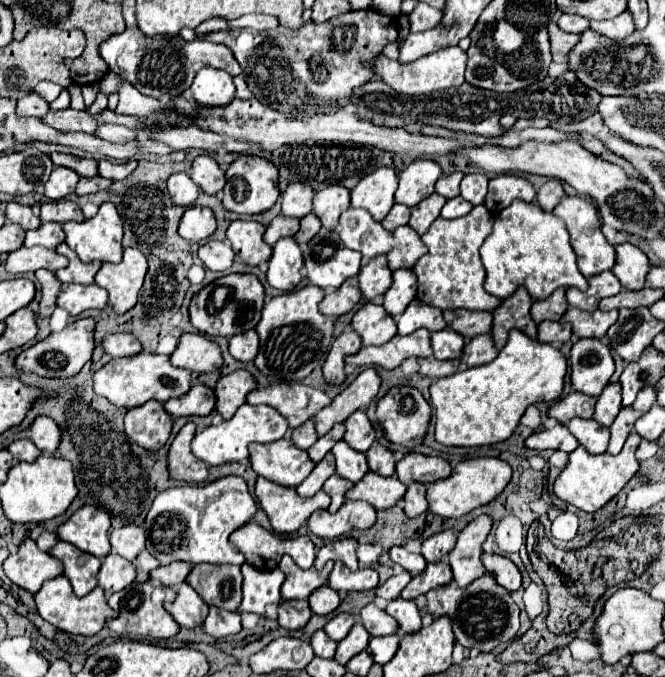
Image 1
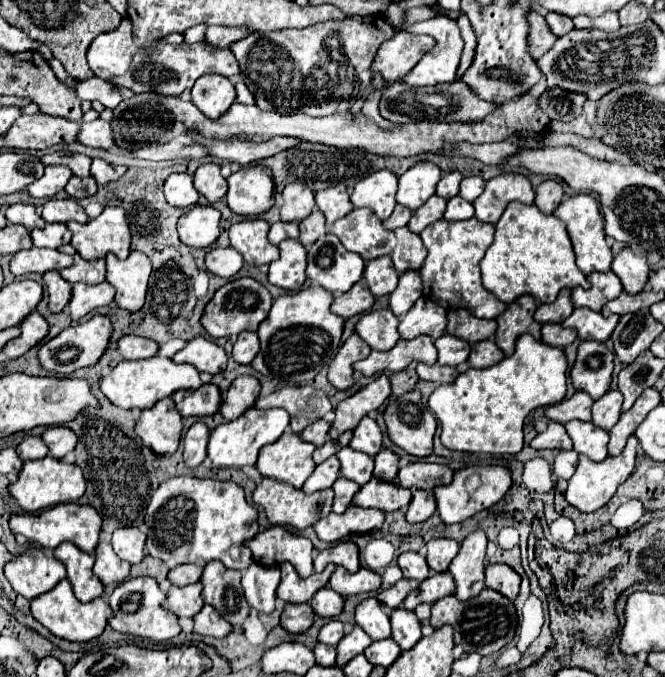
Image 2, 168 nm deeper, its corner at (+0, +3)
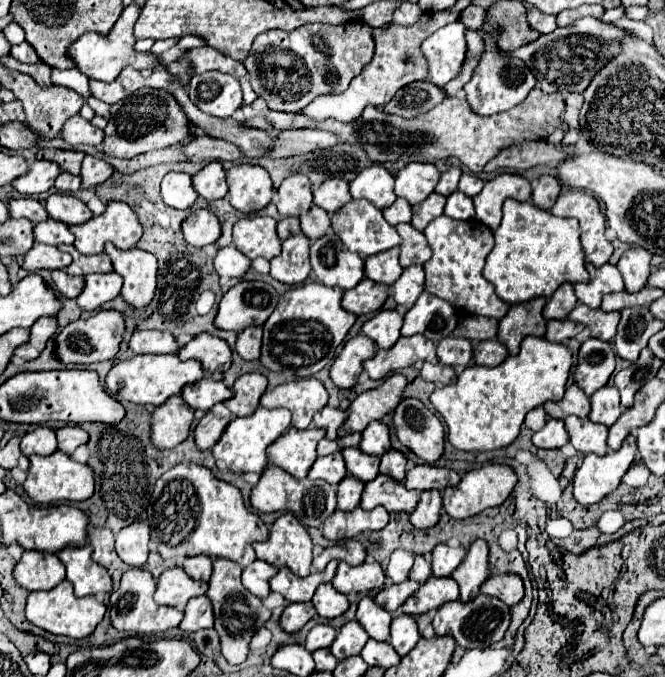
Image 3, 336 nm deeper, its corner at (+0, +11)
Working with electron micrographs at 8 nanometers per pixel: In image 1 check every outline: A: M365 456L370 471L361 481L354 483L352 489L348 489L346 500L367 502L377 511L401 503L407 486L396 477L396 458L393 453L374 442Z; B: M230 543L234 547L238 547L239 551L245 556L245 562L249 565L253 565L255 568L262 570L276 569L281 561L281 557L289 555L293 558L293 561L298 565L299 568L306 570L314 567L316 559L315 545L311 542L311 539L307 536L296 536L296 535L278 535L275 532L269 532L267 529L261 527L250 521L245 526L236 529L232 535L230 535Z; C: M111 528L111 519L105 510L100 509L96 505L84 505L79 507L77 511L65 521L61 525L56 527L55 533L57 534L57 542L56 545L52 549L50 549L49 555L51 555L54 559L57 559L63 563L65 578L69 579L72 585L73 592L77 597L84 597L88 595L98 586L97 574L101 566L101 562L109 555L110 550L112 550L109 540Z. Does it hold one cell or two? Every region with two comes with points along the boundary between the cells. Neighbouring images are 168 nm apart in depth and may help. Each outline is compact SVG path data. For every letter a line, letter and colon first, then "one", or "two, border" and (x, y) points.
A: two, border (370, 470), (383, 476), (395, 476)
B: one
C: two, border (59, 542), (70, 542), (78, 549), (97, 556), (101, 560)

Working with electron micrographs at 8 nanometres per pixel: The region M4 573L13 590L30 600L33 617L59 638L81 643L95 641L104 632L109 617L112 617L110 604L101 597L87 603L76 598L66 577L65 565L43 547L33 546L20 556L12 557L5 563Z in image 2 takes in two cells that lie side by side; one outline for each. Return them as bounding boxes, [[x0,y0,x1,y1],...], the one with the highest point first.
[[4,546,66,601],[30,577,113,643]]

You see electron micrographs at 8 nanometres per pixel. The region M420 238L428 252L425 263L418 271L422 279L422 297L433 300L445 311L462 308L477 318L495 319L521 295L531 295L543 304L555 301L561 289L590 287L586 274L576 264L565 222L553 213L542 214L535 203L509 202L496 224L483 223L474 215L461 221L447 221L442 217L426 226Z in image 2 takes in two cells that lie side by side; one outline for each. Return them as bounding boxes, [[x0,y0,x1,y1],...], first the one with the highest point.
[[480,202,589,305],[419,216,507,319]]

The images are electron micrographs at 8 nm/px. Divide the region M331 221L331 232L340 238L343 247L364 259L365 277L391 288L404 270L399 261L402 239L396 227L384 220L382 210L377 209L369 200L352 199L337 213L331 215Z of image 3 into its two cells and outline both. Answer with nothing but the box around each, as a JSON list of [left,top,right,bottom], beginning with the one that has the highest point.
[[331,199,402,259],[364,247,404,288]]

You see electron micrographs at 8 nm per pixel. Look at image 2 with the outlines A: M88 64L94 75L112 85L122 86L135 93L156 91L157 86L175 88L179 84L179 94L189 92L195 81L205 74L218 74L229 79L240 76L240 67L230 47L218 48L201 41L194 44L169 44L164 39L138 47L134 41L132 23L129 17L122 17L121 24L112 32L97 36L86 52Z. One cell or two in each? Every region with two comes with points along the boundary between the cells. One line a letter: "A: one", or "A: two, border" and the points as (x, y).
A: one

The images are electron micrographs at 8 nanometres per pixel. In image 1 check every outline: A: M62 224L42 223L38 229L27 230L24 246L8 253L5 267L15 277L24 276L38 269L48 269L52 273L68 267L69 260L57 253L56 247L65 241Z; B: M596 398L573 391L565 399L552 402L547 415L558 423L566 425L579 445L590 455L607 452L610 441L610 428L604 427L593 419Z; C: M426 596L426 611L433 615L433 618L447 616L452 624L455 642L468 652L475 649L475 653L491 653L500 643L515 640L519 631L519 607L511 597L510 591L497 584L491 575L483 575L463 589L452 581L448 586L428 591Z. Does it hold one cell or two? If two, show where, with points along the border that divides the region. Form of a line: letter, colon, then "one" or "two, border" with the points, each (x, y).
A: two, border (24, 246), (40, 245), (55, 250)
B: two, border (591, 418), (575, 417), (566, 426)
C: one

